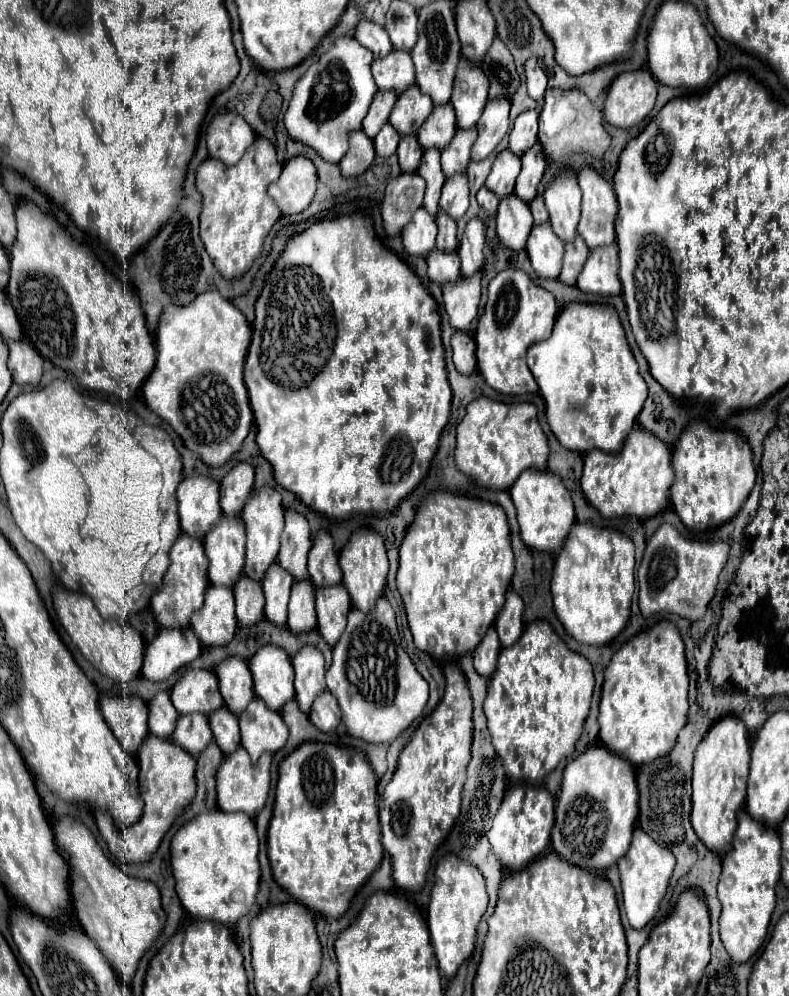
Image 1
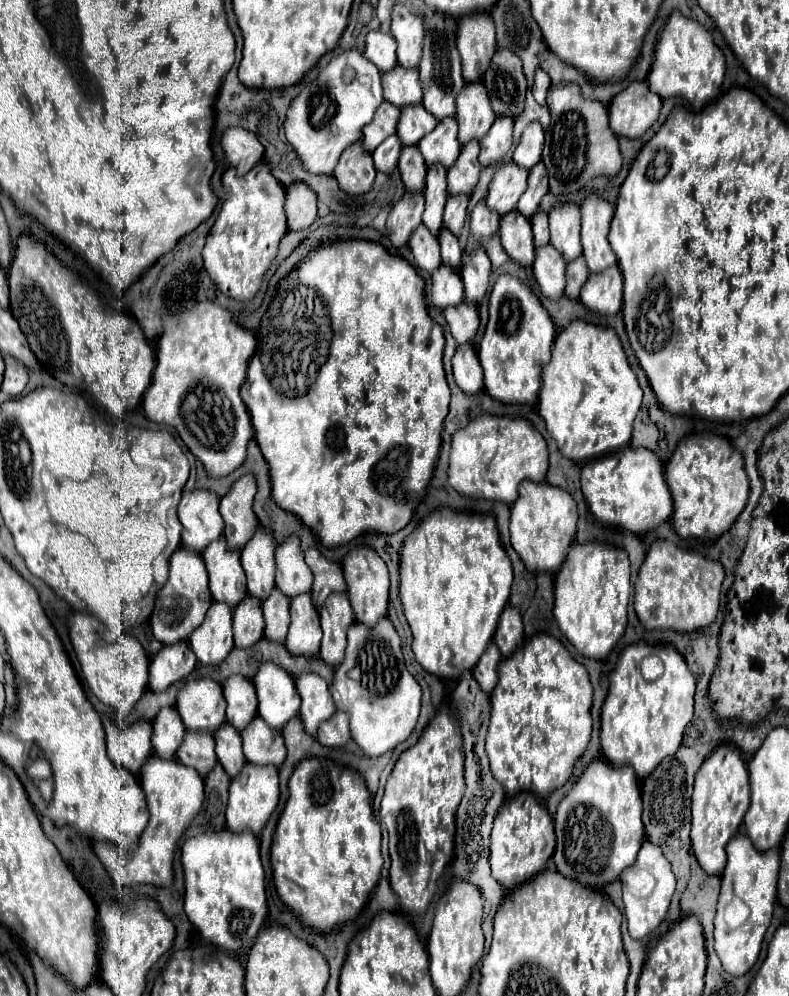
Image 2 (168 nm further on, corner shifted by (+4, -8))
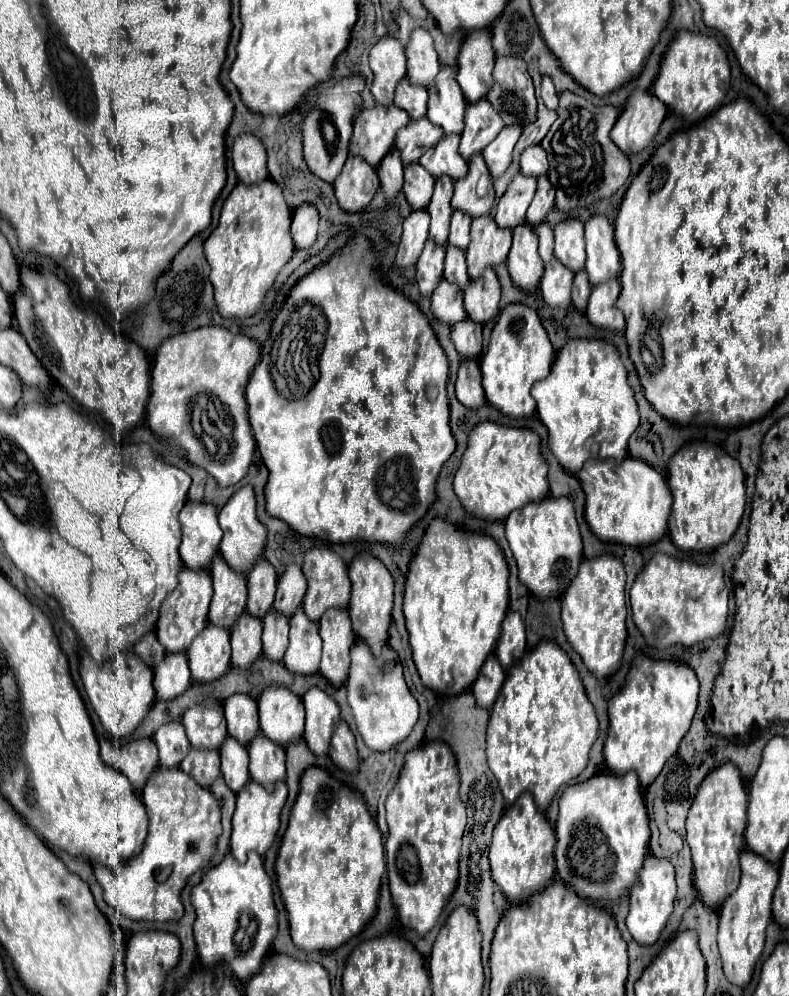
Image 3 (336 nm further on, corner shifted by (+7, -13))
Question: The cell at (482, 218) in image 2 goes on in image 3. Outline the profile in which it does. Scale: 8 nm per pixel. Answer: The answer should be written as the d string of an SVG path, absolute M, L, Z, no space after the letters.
M491 216L473 218L471 242L465 250L471 278L479 278L487 266L497 266L507 260L511 248L511 230L499 228Z

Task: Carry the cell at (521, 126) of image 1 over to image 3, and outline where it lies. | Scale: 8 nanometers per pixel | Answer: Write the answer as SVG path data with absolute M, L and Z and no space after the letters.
M539 144L523 150L523 154L521 154L521 174L541 176L541 174L547 174L547 170L549 170L547 154Z

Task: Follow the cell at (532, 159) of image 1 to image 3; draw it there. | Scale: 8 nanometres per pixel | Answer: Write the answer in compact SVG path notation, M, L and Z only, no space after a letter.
M539 176L537 178L537 192L535 192L529 212L527 212L527 222L531 226L541 224L545 220L545 214L553 208L553 200L555 200L555 192L553 192L547 176Z

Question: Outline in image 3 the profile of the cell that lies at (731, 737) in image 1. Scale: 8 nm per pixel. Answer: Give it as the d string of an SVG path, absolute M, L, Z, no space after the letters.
M719 764L697 790L687 816L687 844L693 856L693 882L703 902L717 908L725 896L737 888L739 852L743 848L743 832L747 824L747 792L741 772L735 764Z

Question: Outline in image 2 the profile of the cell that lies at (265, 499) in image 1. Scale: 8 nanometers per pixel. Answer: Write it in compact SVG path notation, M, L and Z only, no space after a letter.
M268 529L256 531L242 549L242 567L248 577L248 593L260 601L268 599L274 587L274 537Z

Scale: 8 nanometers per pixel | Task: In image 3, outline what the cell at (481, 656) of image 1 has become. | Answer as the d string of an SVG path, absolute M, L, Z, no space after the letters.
M491 654L485 660L485 664L483 664L479 676L477 676L477 680L471 686L471 690L473 690L475 698L477 698L477 704L481 708L491 710L493 700L497 698L497 692L499 692L503 680L505 680L505 670L501 668L501 664L497 664L495 654Z

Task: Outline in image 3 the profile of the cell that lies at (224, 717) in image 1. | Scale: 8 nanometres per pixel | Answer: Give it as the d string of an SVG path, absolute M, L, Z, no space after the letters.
M227 736L225 744L221 744L219 748L219 754L221 754L221 774L227 786L233 792L239 792L249 782L247 748L237 740L233 740L231 736Z

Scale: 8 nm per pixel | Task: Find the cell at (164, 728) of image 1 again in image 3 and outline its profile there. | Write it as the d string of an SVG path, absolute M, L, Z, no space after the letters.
M181 722L163 724L153 734L153 740L159 750L159 766L163 766L163 768L175 768L175 766L179 766L183 756L187 756L189 742L187 742Z

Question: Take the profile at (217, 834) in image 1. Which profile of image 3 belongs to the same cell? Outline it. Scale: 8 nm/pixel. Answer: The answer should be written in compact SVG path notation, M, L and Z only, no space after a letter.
M231 852L225 854L191 890L191 904L197 916L193 936L199 960L207 966L219 964L221 960L227 962L237 980L247 980L255 974L277 934L277 910L273 904L271 880L263 870L263 858L251 852L247 864L239 864Z

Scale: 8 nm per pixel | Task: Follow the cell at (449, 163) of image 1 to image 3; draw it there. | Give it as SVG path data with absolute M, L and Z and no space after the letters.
M481 154L473 156L469 160L469 172L465 178L455 180L455 192L453 192L453 210L463 210L469 216L483 216L491 210L495 192L491 174L485 166L485 160Z

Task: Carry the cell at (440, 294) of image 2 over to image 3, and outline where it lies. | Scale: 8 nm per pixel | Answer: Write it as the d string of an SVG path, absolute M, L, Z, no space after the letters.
M447 280L437 284L435 292L431 294L431 312L445 324L455 324L467 318L463 308L463 292L457 288L457 284L449 284Z

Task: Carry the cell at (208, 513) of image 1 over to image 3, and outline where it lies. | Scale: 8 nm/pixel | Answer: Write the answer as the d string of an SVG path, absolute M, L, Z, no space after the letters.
M187 502L179 514L183 542L179 546L181 560L187 568L209 568L209 560L217 554L221 528L217 522L217 506L211 502Z

